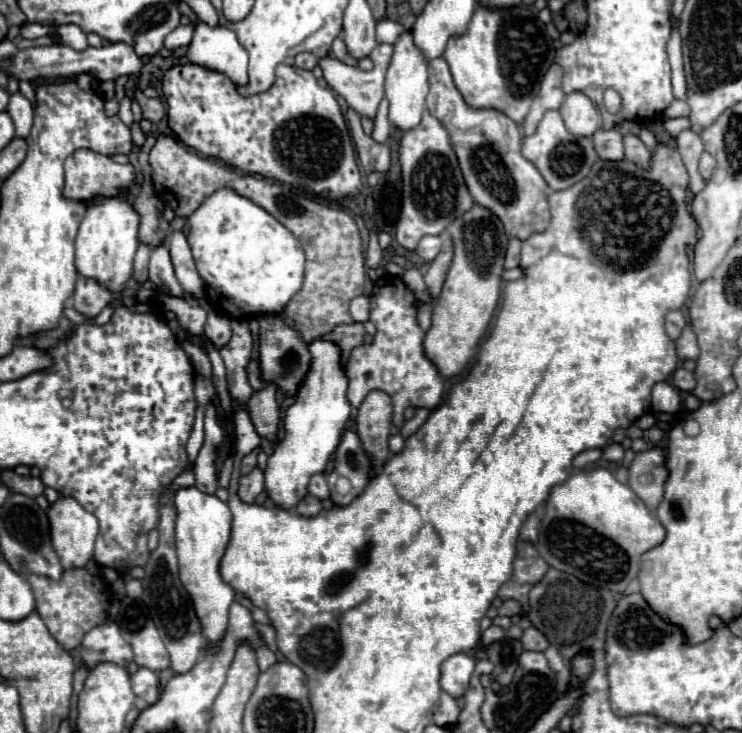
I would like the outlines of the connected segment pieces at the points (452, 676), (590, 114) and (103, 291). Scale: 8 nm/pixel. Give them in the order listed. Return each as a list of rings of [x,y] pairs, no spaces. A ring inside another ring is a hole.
[[[456,653],[456,655],[448,657],[442,663],[440,687],[446,689],[456,699],[462,697],[464,691],[468,689],[474,667],[476,667],[476,659],[470,653]]]
[[[580,91],[566,95],[558,111],[568,131],[574,131],[574,135],[590,137],[594,135],[594,131],[598,131],[598,127],[602,127],[602,117],[600,117],[598,107],[594,107],[594,103]]]
[[[80,277],[74,291],[74,307],[86,317],[94,317],[112,301],[112,297],[114,293],[108,287],[100,285],[96,279]]]

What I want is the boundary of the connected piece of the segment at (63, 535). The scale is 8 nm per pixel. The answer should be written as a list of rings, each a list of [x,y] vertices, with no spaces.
[[[62,497],[50,507],[48,519],[50,519],[52,547],[58,553],[62,567],[64,569],[86,567],[86,563],[92,561],[92,557],[94,557],[94,543],[96,543],[96,535],[98,535],[98,519],[96,519],[96,515],[86,511],[76,499]]]

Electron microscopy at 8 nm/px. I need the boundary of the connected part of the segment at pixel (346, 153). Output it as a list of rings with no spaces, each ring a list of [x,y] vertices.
[[[194,63],[174,65],[164,75],[164,97],[168,103],[168,127],[182,143],[206,157],[216,157],[244,173],[256,173],[280,183],[290,183],[326,199],[350,197],[362,189],[350,131],[340,105],[334,91],[330,87],[320,87],[312,71],[302,71],[282,63],[276,67],[276,81],[268,91],[244,97],[238,95],[232,79],[218,71],[210,71]]]

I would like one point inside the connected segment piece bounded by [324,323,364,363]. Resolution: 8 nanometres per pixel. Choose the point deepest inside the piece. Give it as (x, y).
(347, 336)

